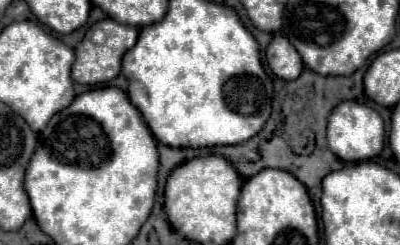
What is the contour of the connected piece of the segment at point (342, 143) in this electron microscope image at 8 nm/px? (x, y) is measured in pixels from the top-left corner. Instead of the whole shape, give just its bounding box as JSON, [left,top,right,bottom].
[328,100,384,162]

